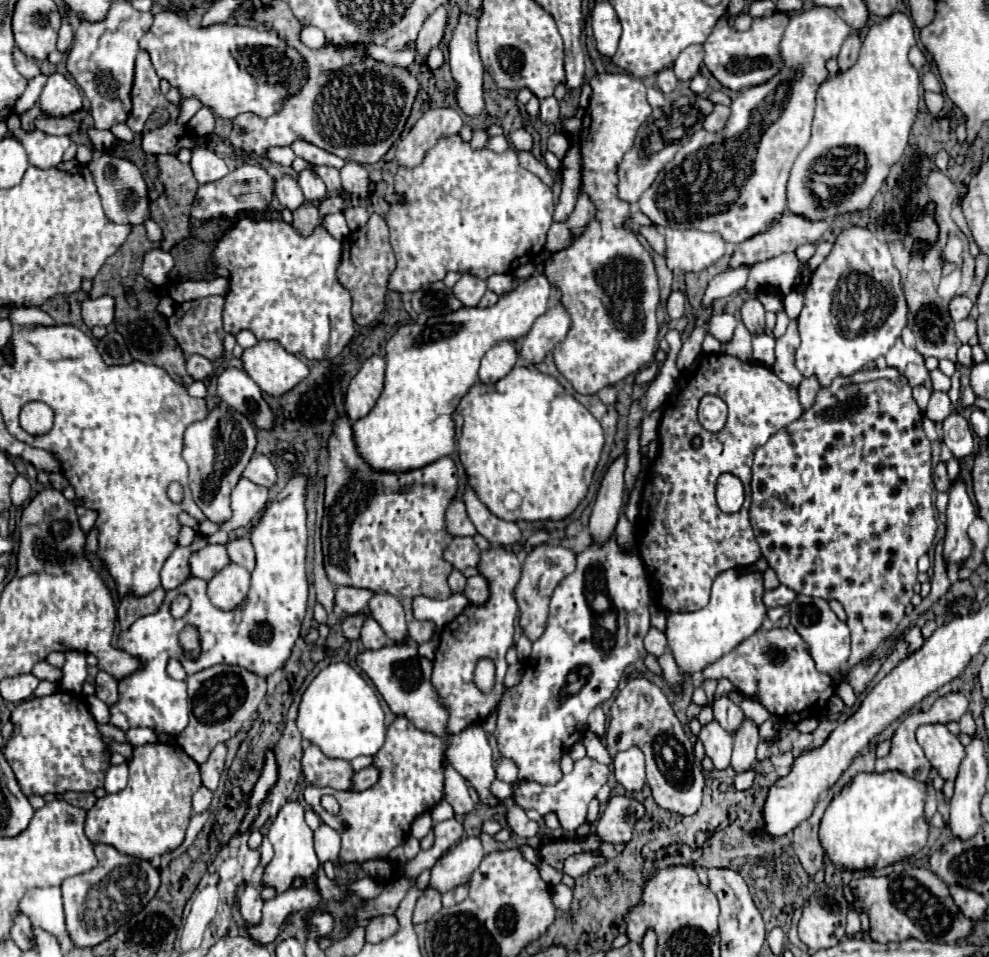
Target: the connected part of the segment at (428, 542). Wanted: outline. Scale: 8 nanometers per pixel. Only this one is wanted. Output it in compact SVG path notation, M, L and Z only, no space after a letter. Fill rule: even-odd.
M338 418L334 422L334 434L328 442L330 458L328 458L328 474L326 474L326 494L324 494L324 520L322 520L322 554L324 554L324 570L328 572L328 580L336 586L354 586L366 588L370 592L388 592L396 596L406 610L408 636L416 644L424 644L430 640L434 632L432 622L420 622L412 616L412 598L414 596L430 596L430 598L448 598L450 586L448 576L454 566L444 560L444 552L454 536L446 528L446 510L450 502L458 494L458 474L452 458L440 458L424 468L410 470L406 474L390 474L390 472L374 472L356 452L352 440L352 428L346 418Z

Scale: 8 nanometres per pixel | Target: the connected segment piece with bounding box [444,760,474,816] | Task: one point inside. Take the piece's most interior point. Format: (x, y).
(456, 793)

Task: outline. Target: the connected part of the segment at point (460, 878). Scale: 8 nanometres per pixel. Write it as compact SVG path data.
M478 836L460 840L458 846L452 846L432 866L430 888L436 888L436 892L446 894L450 888L464 884L466 880L470 880L472 872L478 868L482 858L484 858L484 850Z

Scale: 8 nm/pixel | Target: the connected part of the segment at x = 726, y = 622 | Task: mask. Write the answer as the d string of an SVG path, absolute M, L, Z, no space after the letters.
M726 570L714 580L706 608L696 612L672 612L666 622L666 638L678 668L690 676L702 672L708 664L720 660L720 656L732 652L732 648L752 636L766 618L762 592L764 586L760 572L738 574L738 570Z

